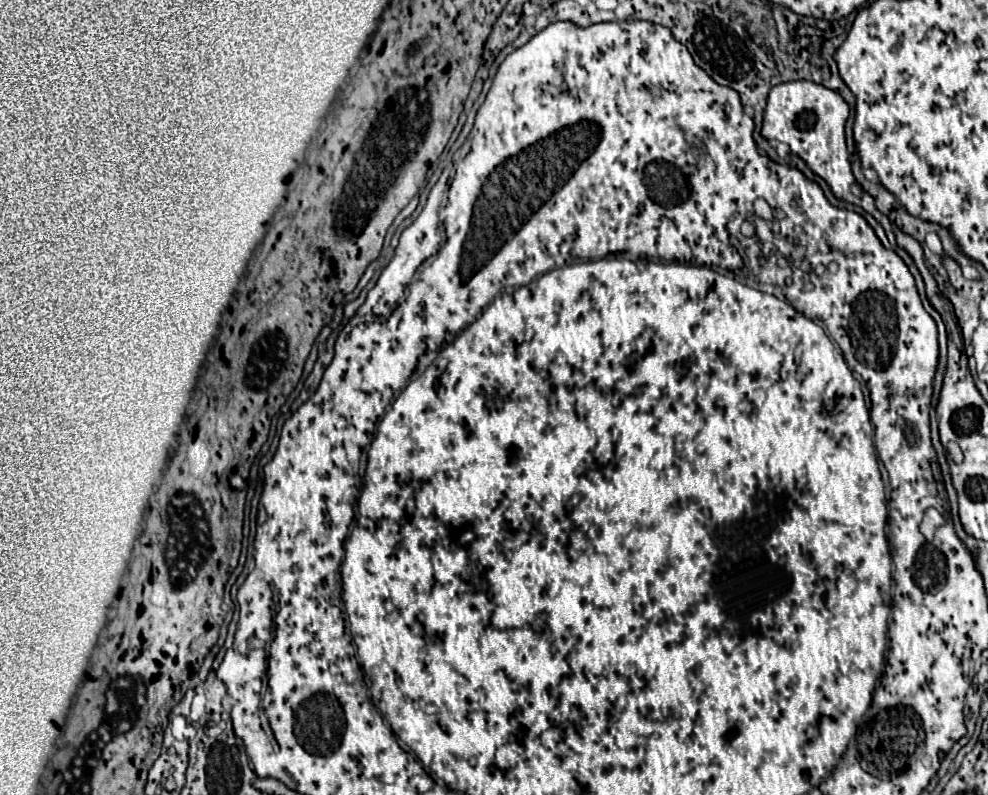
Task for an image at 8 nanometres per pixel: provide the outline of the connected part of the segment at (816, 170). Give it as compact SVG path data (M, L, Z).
M807 80L785 82L785 84L777 84L769 92L765 114L763 114L761 136L767 140L779 140L789 144L793 154L797 154L813 174L821 176L837 198L861 206L875 220L879 220L879 210L873 206L873 198L855 196L851 192L851 186L855 184L855 176L851 172L851 162L849 162L849 152L845 142L847 116L849 116L849 106L837 92Z

